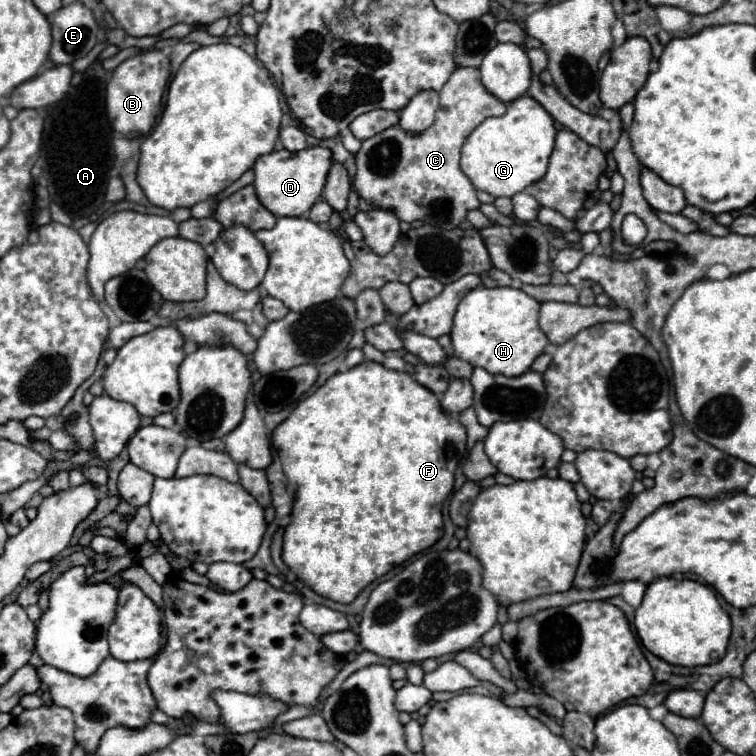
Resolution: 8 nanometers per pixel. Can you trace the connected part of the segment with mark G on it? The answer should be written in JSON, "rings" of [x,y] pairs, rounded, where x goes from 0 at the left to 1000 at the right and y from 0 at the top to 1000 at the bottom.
{"rings":[[[688,127],[675,135],[667,153],[643,156],[616,183],[611,193],[608,222],[630,251],[646,254],[653,262],[675,262],[720,233],[733,198],[733,183],[735,169],[730,153],[701,127]]]}

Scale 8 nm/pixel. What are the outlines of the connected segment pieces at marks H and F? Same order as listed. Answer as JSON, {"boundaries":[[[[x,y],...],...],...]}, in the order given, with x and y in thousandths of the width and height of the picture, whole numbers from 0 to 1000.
{"boundaries":[[[[640,378],[627,381],[611,394],[601,418],[601,431],[595,439],[601,468],[622,479],[624,484],[635,484],[651,495],[688,497],[701,489],[704,479],[725,458],[725,447],[712,431],[712,415],[714,415],[714,399],[709,399],[704,392],[698,392],[685,381],[640,381]]],[[[479,479],[452,495],[437,497],[429,511],[423,511],[413,524],[402,526],[384,545],[384,550],[362,569],[360,587],[368,595],[380,634],[378,643],[389,657],[386,690],[376,704],[373,741],[418,786],[431,788],[442,796],[463,799],[476,786],[476,780],[481,780],[492,767],[513,759],[521,749],[534,746],[540,738],[569,725],[574,717],[585,712],[585,664],[599,651],[603,616],[616,601],[616,569],[608,561],[608,556],[585,542],[579,524],[558,508],[553,508],[540,492],[516,489],[500,479]]]]}

